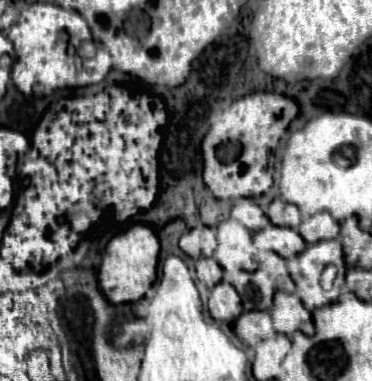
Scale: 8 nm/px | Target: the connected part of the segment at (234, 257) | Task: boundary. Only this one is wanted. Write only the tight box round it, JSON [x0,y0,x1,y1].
[214,221,256,271]

